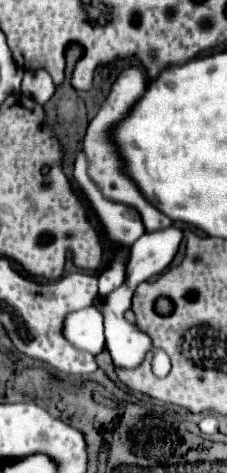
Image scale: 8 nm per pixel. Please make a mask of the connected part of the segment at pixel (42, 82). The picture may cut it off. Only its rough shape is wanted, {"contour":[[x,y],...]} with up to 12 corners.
{"contour":[[47,70],[25,72],[23,94],[47,102],[55,84]]}

